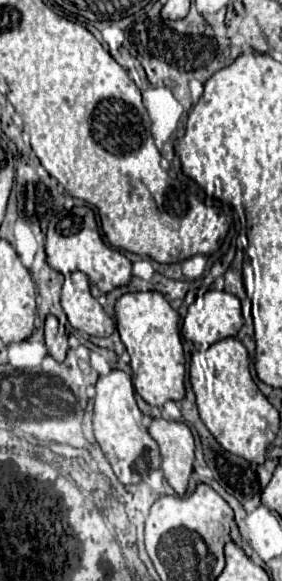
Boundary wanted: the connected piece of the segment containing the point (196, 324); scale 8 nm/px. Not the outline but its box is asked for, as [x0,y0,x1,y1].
[183,290,243,350]

